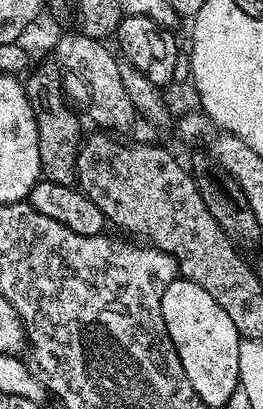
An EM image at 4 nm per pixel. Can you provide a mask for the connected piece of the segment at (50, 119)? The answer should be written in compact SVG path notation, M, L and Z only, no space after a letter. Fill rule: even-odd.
M49 61L45 67L34 71L27 76L29 79L26 79L26 90L38 125L40 170L43 178L49 179L51 183L61 183L70 187L76 183L76 152L80 150L82 142L80 119L68 108L68 103L64 100L64 91L60 88L61 72L57 64Z

